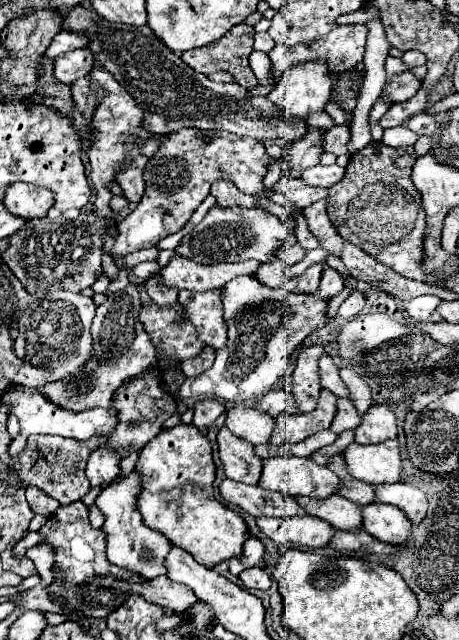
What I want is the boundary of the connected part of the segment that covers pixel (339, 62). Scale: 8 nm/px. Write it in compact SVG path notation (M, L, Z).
M344 25L344 27L334 27L326 37L310 43L310 45L296 45L296 47L284 47L284 45L276 45L268 55L274 61L274 69L270 73L270 81L266 85L256 85L254 89L248 91L250 97L254 95L268 95L270 89L278 83L278 79L288 71L288 67L296 65L296 63L306 63L306 61L324 61L328 67L330 77L336 77L338 73L344 73L352 67L356 67L362 57L364 57L364 45L366 45L366 35L368 29L364 25Z

